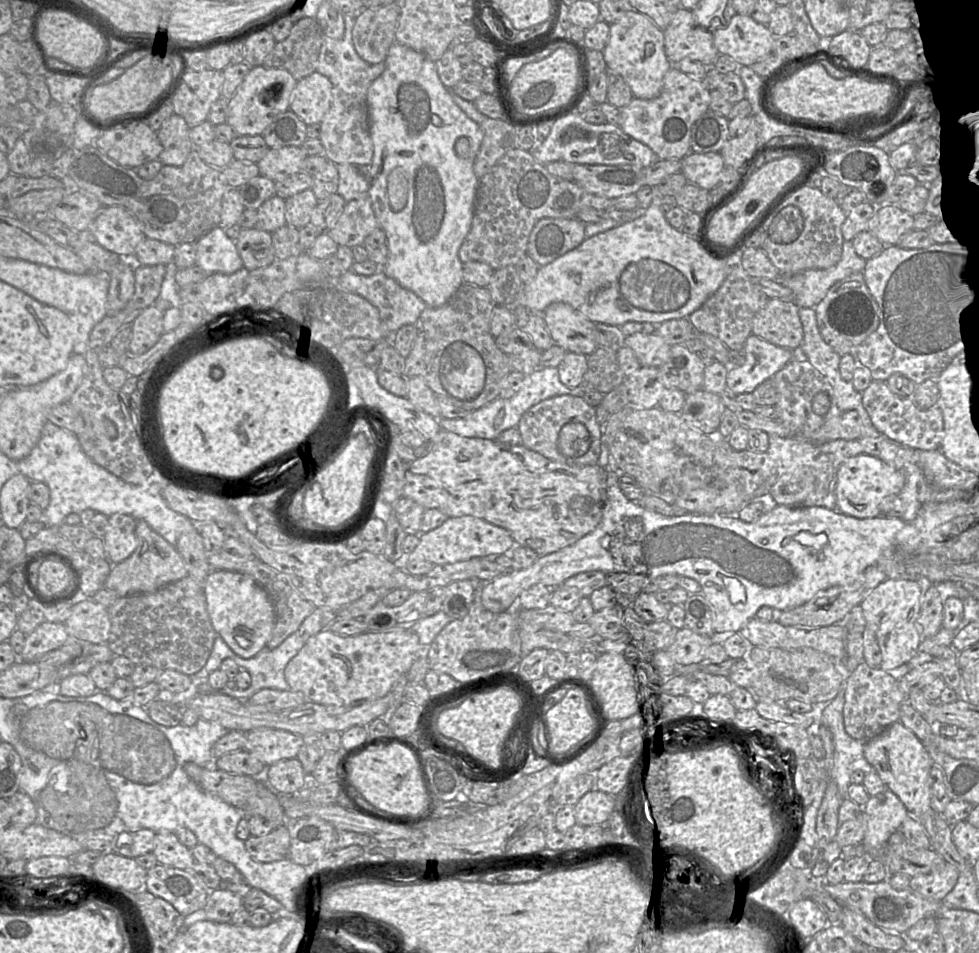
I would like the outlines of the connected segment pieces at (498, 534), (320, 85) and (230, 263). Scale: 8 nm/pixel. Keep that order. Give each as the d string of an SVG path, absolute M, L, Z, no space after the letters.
M473 516L449 517L440 526L426 533L419 533L419 535L420 540L418 545L410 555L406 555L406 559L407 561L429 561L434 564L434 566L441 564L454 564L473 558L495 555L508 551L513 546L521 546L515 545L511 534L505 529Z
M317 72L297 80L289 110L307 126L319 125L332 103L332 83Z
M223 227L212 228L196 244L197 266L208 274L232 274L244 267L235 240L226 235Z

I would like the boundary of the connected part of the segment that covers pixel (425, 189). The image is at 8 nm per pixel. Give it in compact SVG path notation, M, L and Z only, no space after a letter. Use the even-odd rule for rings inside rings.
M394 42L385 59L384 71L370 84L366 104L369 114L369 133L373 143L373 158L370 164L370 187L368 196L371 200L379 228L383 229L387 239L387 259L383 272L397 281L402 287L412 291L427 307L438 307L446 303L455 291L464 283L462 266L459 258L460 247L467 236L474 212L475 196L478 178L474 173L474 161L479 151L483 133L480 126L472 121L453 101L451 91L443 85L436 71L435 61L427 58L423 53L413 48ZM465 137L469 142L468 158L459 157L455 152L458 138Z

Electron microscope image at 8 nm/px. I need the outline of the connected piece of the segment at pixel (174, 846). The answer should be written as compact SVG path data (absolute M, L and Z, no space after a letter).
M173 832L156 833L152 852L159 864L172 868L191 870L195 863L199 863L191 850L182 845Z

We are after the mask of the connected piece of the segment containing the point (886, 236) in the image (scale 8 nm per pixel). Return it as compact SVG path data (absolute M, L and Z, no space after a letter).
M884 204L870 218L866 231L886 246L895 246L904 234L913 230L913 217L896 205Z

